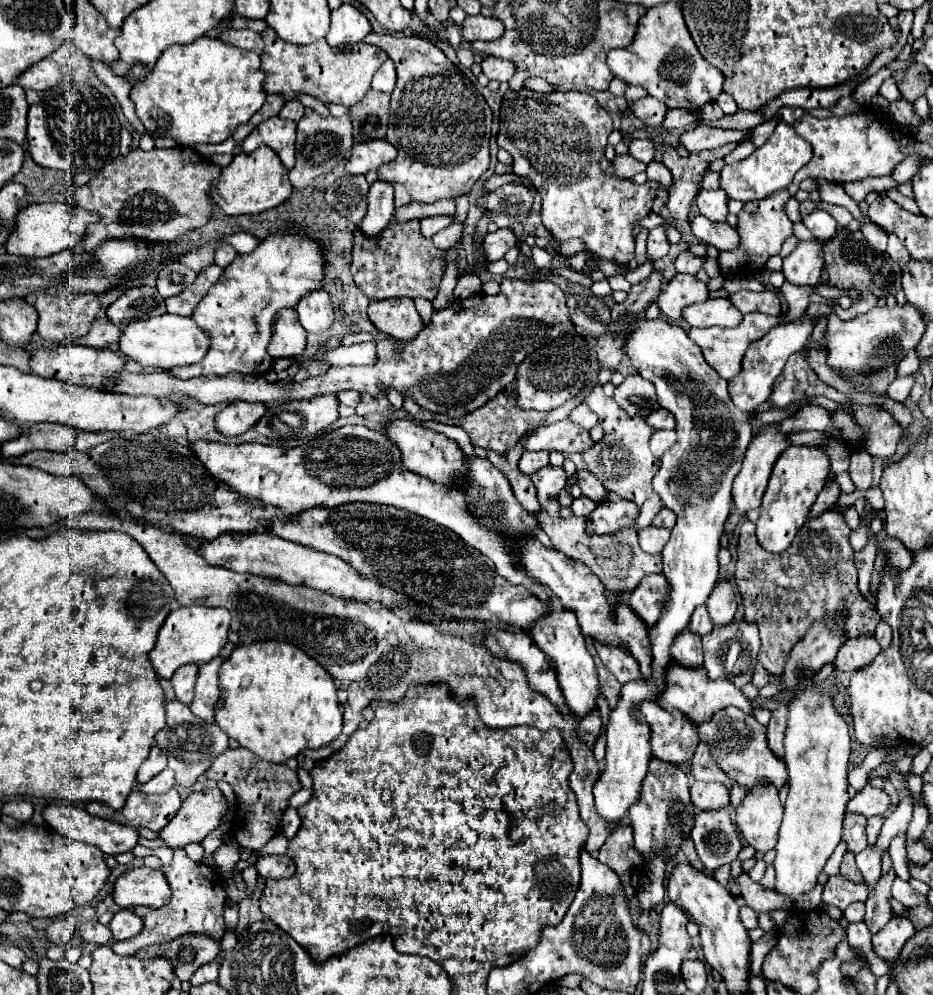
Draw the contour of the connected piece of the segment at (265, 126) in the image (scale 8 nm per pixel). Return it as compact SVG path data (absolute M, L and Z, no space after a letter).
M278 116L258 124L250 136L242 142L244 152L254 152L260 144L270 146L290 170L294 168L294 140L296 140L296 122L282 120Z

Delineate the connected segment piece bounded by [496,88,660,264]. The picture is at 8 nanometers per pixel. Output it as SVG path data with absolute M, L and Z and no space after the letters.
M520 88L520 90L508 90L504 94L504 100L502 100L502 108L500 108L500 132L498 132L498 146L504 148L506 152L512 154L514 158L514 172L520 174L520 176L526 176L532 180L536 192L542 196L542 224L550 230L550 234L558 240L558 242L566 242L570 238L578 238L584 242L584 250L594 254L594 260L614 260L618 264L628 264L632 258L634 258L634 226L636 222L640 222L644 216L650 214L652 210L652 202L656 198L656 192L658 192L658 182L652 182L652 180L646 180L644 184L634 184L630 180L620 180L620 178L612 178L612 176L606 176L602 170L600 170L600 162L602 162L602 156L604 156L604 148L606 148L606 142L608 142L608 134L612 132L612 116L596 102L594 96L586 94L586 92L576 92L576 90L558 90L554 94L540 94L540 92L534 92L534 90L528 90L528 88Z

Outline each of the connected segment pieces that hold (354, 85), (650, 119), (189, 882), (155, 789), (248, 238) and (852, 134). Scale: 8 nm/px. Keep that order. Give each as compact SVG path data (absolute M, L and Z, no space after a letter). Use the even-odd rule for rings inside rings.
M272 28L262 32L262 40L266 44L262 54L262 70L266 72L266 80L262 88L266 94L284 96L284 100L294 100L298 94L308 94L324 104L342 104L350 108L352 104L358 104L358 100L362 100L362 96L370 90L374 72L388 58L378 46L364 42L352 44L350 48L330 48L322 38L306 46L296 46L278 38Z
M652 96L640 98L640 100L630 104L630 112L650 128L656 128L656 126L662 124L662 120L666 116L666 110L668 110L666 104L662 104L660 100L656 100Z
M182 848L174 850L174 864L168 868L162 868L162 872L166 874L166 880L172 888L170 902L164 904L162 908L134 908L134 912L144 922L144 930L126 942L114 942L112 944L114 952L122 956L130 956L144 946L166 944L184 934L206 934L214 940L220 940L224 936L222 912L226 906L226 890L218 884L216 872L202 862L192 862Z
M166 768L166 770L162 770L158 776L154 776L150 782L138 786L138 790L146 792L146 794L162 794L162 792L170 790L174 784L176 784L176 782L174 782L174 772Z
M236 232L236 234L228 236L228 238L224 238L222 242L232 244L238 250L238 254L248 254L262 242L262 238L258 238L258 236L250 234L250 232Z
M804 114L802 120L794 124L796 132L812 144L812 160L798 172L794 182L806 178L824 178L828 182L852 182L872 176L890 176L892 168L906 158L898 142L892 138L892 124L880 116L870 114L850 114L850 116L826 116L816 118Z

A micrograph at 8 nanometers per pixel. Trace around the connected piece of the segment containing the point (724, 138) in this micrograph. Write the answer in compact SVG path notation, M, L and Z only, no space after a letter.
M700 124L692 130L686 130L680 136L680 144L690 152L702 152L702 150L710 150L710 148L720 148L726 142L740 142L750 134L752 134L752 130L724 130L724 128Z

